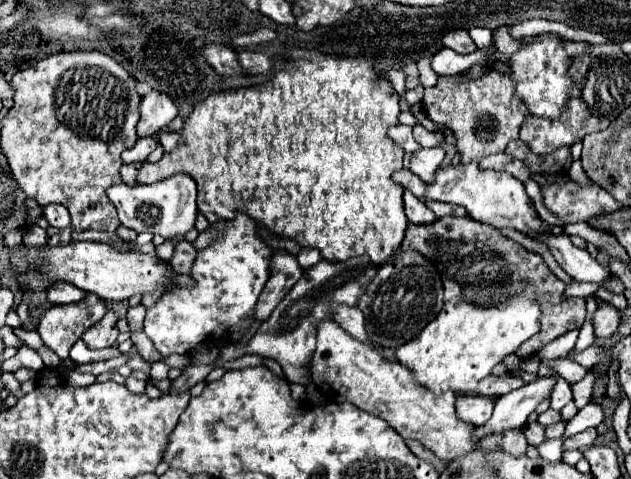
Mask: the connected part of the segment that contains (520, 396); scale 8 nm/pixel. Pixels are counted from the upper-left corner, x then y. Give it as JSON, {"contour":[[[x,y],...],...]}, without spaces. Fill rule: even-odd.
{"contour":[[[540,377],[522,389],[498,397],[490,421],[486,421],[482,427],[476,427],[478,441],[492,433],[504,433],[508,429],[524,427],[528,415],[550,395],[554,385],[556,377]]]}

